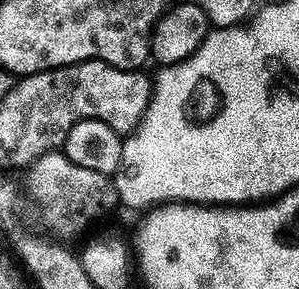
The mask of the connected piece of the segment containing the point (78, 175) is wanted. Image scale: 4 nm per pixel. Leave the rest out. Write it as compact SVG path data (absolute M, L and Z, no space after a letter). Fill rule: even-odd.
M63 152L41 156L26 171L25 190L30 201L39 205L43 213L43 222L52 230L56 239L68 240L83 234L94 222L107 218L120 205L115 183L101 172L79 167ZM55 233L55 234L54 234Z

